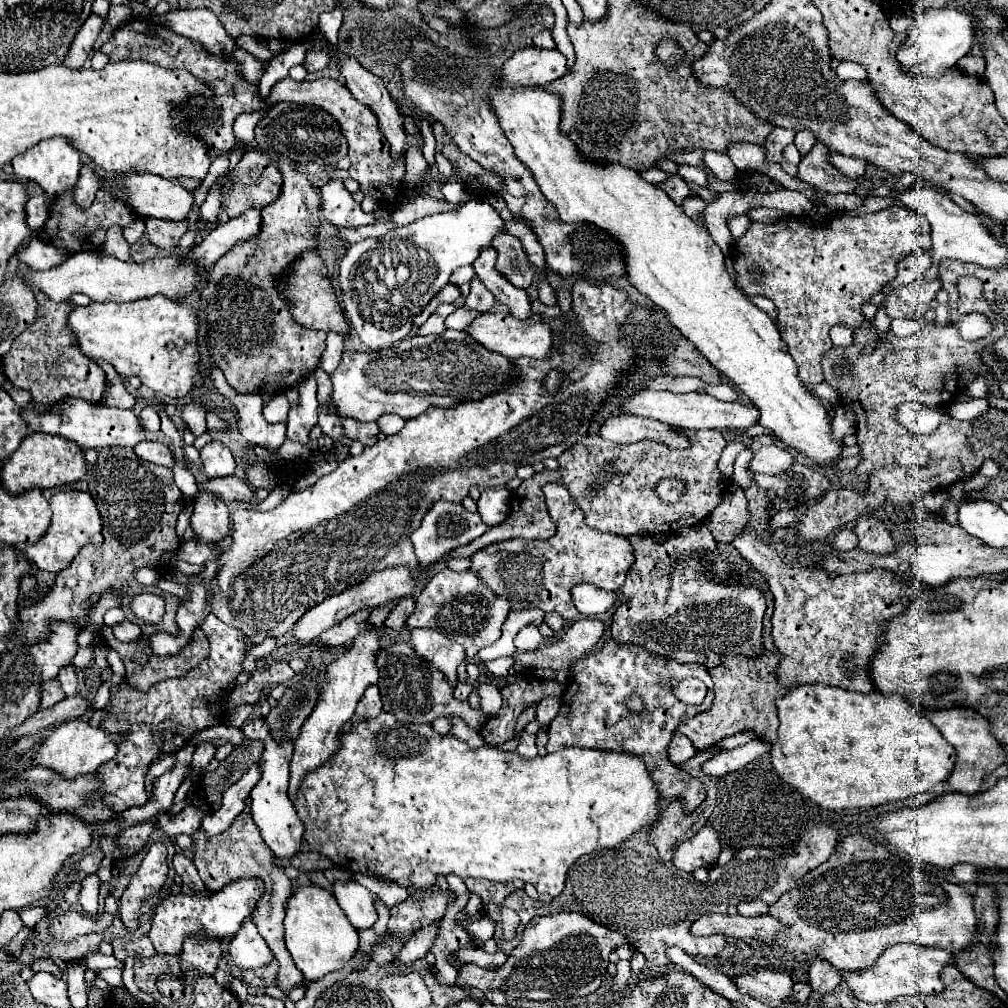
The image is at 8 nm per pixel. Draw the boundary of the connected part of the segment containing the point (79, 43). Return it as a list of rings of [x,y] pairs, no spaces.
[[[91,14],[91,16],[85,20],[85,24],[79,28],[79,32],[77,32],[77,36],[73,38],[73,44],[69,46],[67,56],[65,56],[65,60],[63,60],[63,64],[65,64],[67,68],[77,70],[77,68],[81,68],[81,66],[85,64],[87,56],[91,54],[93,42],[95,42],[95,38],[97,38],[99,32],[101,32],[101,26],[103,26],[103,18],[99,18],[99,16],[95,16],[95,14]]]

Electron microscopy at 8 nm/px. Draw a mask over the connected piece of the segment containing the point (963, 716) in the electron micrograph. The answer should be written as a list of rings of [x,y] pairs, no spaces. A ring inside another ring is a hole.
[[[919,708],[919,712],[927,718],[931,718],[935,714],[935,726],[945,736],[945,740],[951,746],[955,746],[955,750],[957,750],[955,770],[947,780],[955,792],[961,792],[967,796],[977,794],[983,778],[989,776],[993,770],[997,770],[1001,764],[1005,764],[1007,750],[1001,744],[997,744],[997,738],[993,736],[993,732],[989,728],[989,720],[985,720],[981,714],[977,714],[969,708],[953,708],[953,710],[937,710],[937,712]]]

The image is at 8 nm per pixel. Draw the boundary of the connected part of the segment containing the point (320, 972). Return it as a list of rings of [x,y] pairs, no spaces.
[[[315,884],[299,888],[287,902],[285,946],[291,952],[305,980],[319,980],[333,970],[341,970],[357,950],[357,930],[339,908],[335,896]]]

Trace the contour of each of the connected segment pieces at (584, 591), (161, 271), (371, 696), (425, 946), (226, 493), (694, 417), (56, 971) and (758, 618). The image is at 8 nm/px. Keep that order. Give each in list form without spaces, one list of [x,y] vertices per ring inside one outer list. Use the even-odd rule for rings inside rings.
[[[577,584],[573,590],[573,602],[577,606],[577,610],[583,616],[597,616],[605,610],[609,610],[615,602],[615,592],[607,592],[603,588],[597,588],[593,584]]]
[[[79,252],[71,254],[63,264],[51,268],[51,270],[29,270],[25,268],[21,272],[23,282],[31,290],[39,290],[45,296],[49,296],[53,302],[67,302],[73,294],[87,294],[95,302],[131,302],[137,298],[149,298],[155,294],[163,294],[167,298],[179,298],[187,296],[195,284],[199,268],[189,264],[181,264],[181,256],[165,256],[155,258],[147,262],[121,262],[115,256],[107,256],[103,252]]]
[[[369,686],[369,688],[365,690],[363,698],[361,698],[359,704],[357,704],[357,712],[355,712],[359,718],[369,720],[369,718],[375,718],[375,716],[379,716],[379,714],[383,712],[381,702],[379,702],[379,698],[377,698],[375,692],[377,692],[377,686]]]
[[[433,922],[433,924],[427,924],[425,928],[419,928],[417,932],[413,932],[413,936],[407,940],[407,944],[403,946],[403,950],[399,952],[399,956],[395,958],[399,964],[409,964],[409,962],[415,962],[417,958],[423,958],[425,952],[433,946],[435,942],[435,936],[439,932],[439,922]]]
[[[229,476],[229,478],[209,479],[202,483],[200,487],[206,491],[218,494],[224,500],[241,500],[241,502],[249,502],[255,498],[253,488],[237,478],[237,476]]]
[[[639,390],[639,392],[631,394],[629,398],[625,398],[621,402],[621,412],[661,420],[663,424],[691,428],[691,430],[703,430],[703,428],[747,430],[757,422],[757,416],[759,416],[759,412],[757,412],[757,408],[753,408],[753,404],[721,402],[709,394],[697,394],[697,392],[673,394],[673,392],[653,392],[653,390]]]
[[[39,958],[39,960],[33,960],[31,970],[33,970],[33,972],[51,972],[53,976],[63,978],[63,970],[61,970],[51,958]]]
[[[683,528],[661,544],[653,542],[649,534],[635,534],[627,540],[633,546],[635,562],[619,590],[619,606],[611,622],[611,636],[617,642],[639,644],[677,662],[701,662],[707,668],[727,656],[761,652],[765,596],[759,588],[719,584],[707,576],[705,554],[709,548],[717,548],[707,528]]]

